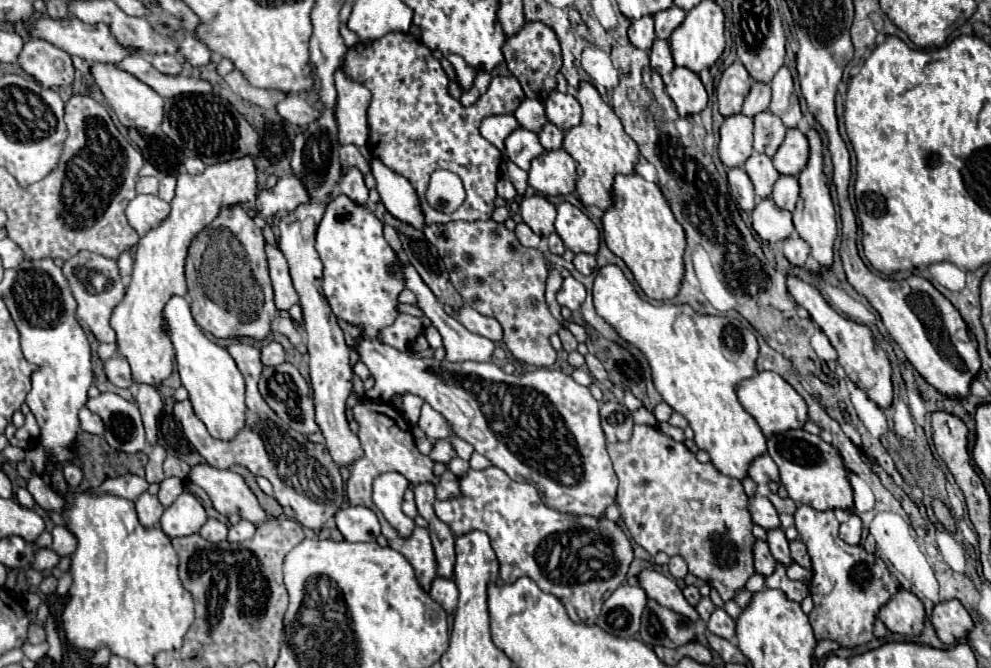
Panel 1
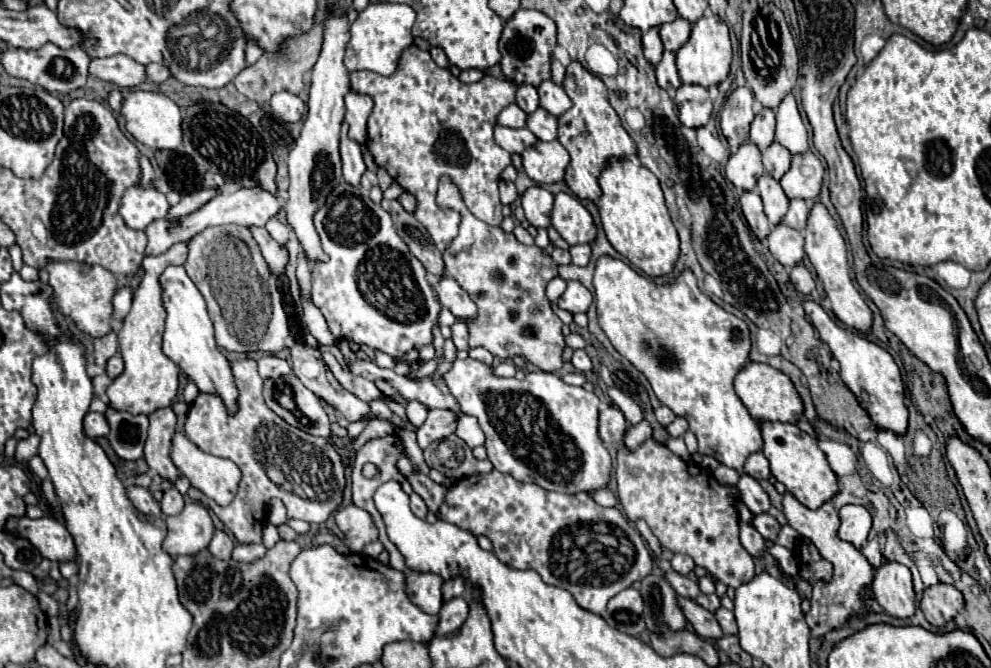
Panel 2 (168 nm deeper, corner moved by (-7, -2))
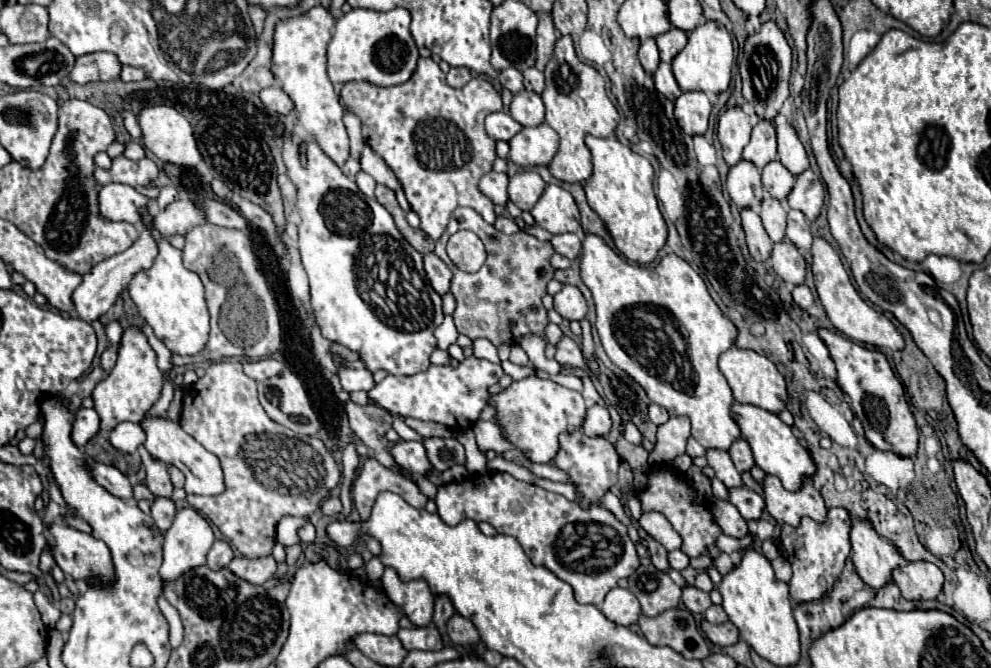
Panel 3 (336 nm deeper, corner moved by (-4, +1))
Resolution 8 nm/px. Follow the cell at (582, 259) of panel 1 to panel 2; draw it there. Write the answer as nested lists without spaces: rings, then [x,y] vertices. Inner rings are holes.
[[[582,243],[582,245],[572,245],[568,251],[570,251],[570,255],[572,255],[572,263],[574,263],[574,265],[580,265],[580,267],[584,267],[584,265],[590,261],[590,255],[592,255],[590,245],[586,245],[586,243]]]

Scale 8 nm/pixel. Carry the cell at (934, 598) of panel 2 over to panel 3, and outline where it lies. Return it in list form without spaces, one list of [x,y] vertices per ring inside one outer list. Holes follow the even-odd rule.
[[[903,562],[895,572],[893,580],[899,586],[903,598],[911,602],[935,600],[943,592],[943,572],[929,562]]]

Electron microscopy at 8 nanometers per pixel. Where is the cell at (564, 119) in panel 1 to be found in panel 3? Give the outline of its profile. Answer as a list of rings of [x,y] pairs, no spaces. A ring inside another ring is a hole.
[[[529,68],[523,72],[523,78],[525,78],[525,88],[535,92],[535,94],[541,94],[545,90],[545,76],[543,72],[539,72],[537,68]]]

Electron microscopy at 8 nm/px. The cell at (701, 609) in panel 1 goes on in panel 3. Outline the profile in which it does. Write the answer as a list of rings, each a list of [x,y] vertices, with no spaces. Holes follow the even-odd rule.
[[[687,586],[687,588],[683,588],[683,604],[693,614],[705,614],[705,610],[713,602],[711,602],[711,598],[709,598],[707,592],[703,592],[703,590],[695,588],[695,586]]]

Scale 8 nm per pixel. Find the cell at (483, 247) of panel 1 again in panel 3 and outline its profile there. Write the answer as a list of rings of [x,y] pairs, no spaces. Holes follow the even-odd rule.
[[[461,206],[453,212],[445,234],[437,240],[435,254],[453,272],[451,294],[457,300],[457,310],[453,314],[453,320],[461,334],[469,336],[471,340],[487,338],[493,342],[495,348],[499,348],[501,344],[509,344],[509,346],[517,344],[523,336],[531,336],[531,334],[545,338],[545,328],[549,322],[547,322],[547,310],[541,304],[541,298],[547,292],[547,282],[553,278],[553,272],[555,272],[555,268],[549,264],[549,258],[553,254],[551,242],[541,242],[527,232],[503,234],[495,230],[493,224],[485,224],[485,220],[481,220],[481,216],[473,212],[473,208]],[[459,230],[475,232],[485,244],[487,260],[481,272],[475,272],[475,274],[463,272],[447,256],[445,244],[451,238],[451,234]],[[477,304],[481,304],[481,308]],[[491,306],[495,306],[497,310],[493,312]]]

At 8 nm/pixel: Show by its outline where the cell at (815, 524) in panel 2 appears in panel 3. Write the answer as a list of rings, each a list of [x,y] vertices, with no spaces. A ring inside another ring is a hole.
[[[775,476],[765,478],[765,504],[767,512],[781,524],[791,524],[797,528],[801,518],[809,516],[817,522],[825,520],[827,506],[821,500],[817,488],[813,488],[811,480],[805,480],[799,492],[789,492],[783,488],[781,480]]]

